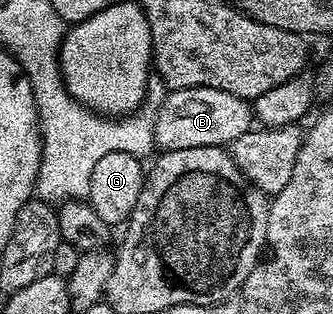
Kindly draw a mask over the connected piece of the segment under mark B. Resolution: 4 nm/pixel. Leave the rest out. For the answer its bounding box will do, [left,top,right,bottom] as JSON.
[152,88,254,152]

